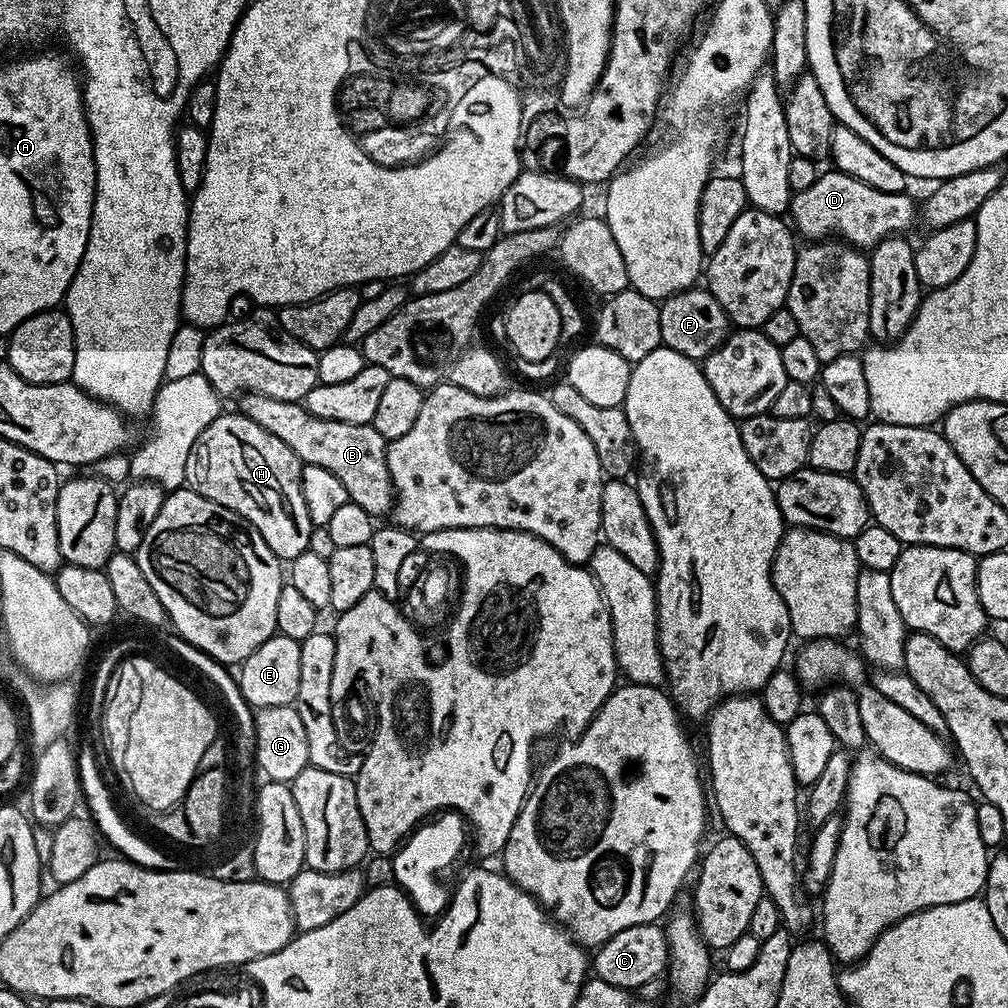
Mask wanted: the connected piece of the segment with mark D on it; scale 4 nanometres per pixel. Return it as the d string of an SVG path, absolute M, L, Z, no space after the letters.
M834 168L826 173L823 171L809 190L795 193L790 201L789 213L797 233L808 236L807 239L820 240L838 230L841 239L853 247L868 250L887 236L905 233L917 221L918 206L908 195L905 191L876 190Z

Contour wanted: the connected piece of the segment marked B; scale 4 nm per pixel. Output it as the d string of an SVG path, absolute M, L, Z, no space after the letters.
M257 392L243 393L239 397L238 403L240 403L238 405L240 415L250 418L250 422L258 422L258 426L262 426L262 430L270 430L270 434L274 434L274 438L282 438L282 442L286 442L286 446L290 446L290 450L294 450L301 465L313 464L322 466L322 470L330 470L330 474L334 474L334 478L338 478L338 482L342 482L342 486L346 486L349 501L362 506L362 510L366 510L366 514L380 518L380 516L387 517L391 513L394 493L390 470L386 466L388 450L382 434L378 434L378 430L374 430L372 424L334 422L330 418L318 418L314 414L310 414L303 403L282 402L278 398L266 398L266 394Z

